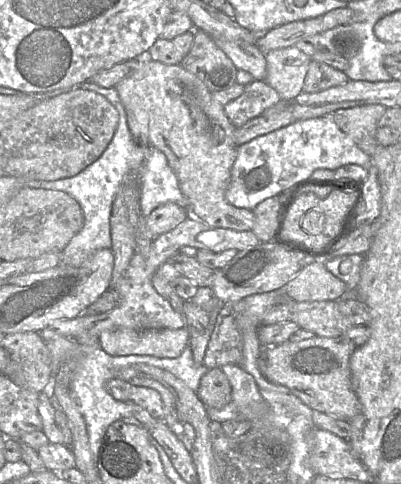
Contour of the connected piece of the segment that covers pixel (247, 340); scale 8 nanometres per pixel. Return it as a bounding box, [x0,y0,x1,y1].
[234,288,290,393]

